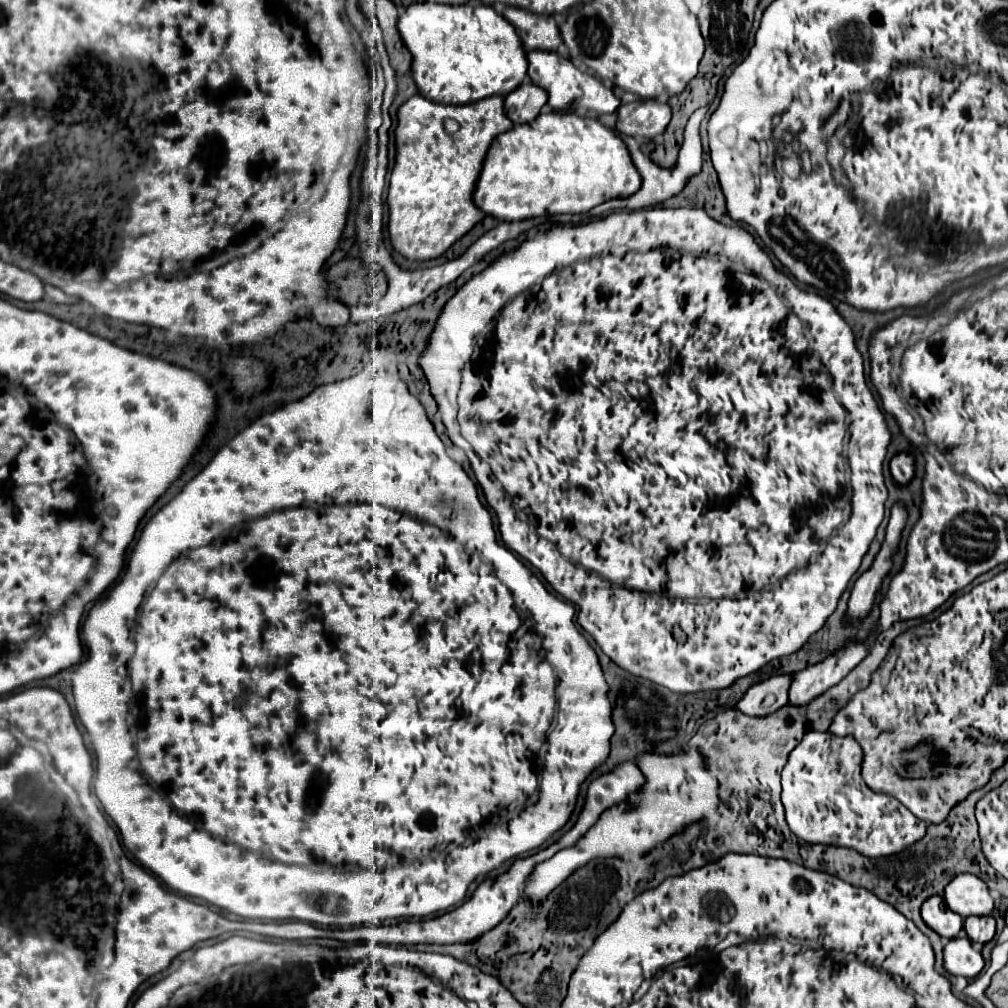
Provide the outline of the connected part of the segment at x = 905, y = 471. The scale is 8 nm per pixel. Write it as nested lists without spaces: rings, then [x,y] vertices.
[[[899,453],[891,459],[889,469],[891,469],[891,475],[897,483],[909,483],[915,475],[915,461],[913,461],[913,457]]]

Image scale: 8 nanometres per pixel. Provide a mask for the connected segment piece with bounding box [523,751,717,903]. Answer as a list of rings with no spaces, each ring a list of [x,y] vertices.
[[[697,751],[661,757],[643,753],[637,765],[645,773],[647,783],[643,785],[643,791],[639,791],[635,799],[631,799],[633,813],[621,813],[619,807],[607,809],[583,839],[535,867],[523,891],[523,899],[533,899],[535,903],[539,899],[545,899],[577,867],[583,867],[595,857],[635,859],[639,855],[645,855],[657,843],[669,839],[675,833],[681,833],[689,823],[699,821],[701,817],[717,809],[717,781],[707,771],[703,757]]]

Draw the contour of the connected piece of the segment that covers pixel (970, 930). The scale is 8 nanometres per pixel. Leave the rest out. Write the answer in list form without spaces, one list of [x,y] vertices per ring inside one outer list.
[[[967,917],[965,919],[965,933],[971,941],[987,943],[995,937],[995,919],[989,917]]]

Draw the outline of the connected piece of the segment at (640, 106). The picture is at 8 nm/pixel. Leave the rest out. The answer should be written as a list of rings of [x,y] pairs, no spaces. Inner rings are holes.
[[[653,99],[621,105],[617,113],[619,119],[615,129],[621,135],[631,137],[655,139],[657,135],[663,135],[665,127],[671,121],[671,107],[667,103],[659,103]]]

